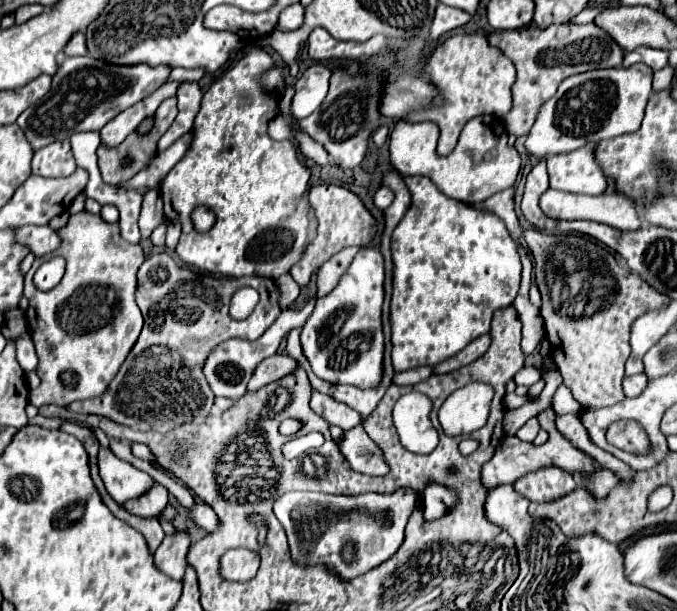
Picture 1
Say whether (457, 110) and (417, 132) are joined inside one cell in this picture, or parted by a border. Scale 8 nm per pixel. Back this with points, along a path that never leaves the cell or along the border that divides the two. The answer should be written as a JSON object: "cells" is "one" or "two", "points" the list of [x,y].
{"cells":"two","points":[[405,118],[411,122],[426,122],[429,120],[438,125],[440,128],[438,153]]}

